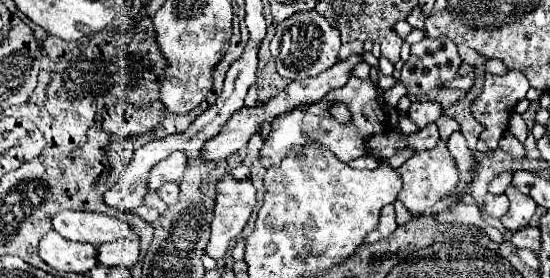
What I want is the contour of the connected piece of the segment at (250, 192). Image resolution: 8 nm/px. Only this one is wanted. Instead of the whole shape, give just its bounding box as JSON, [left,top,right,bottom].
[205,175,257,259]

